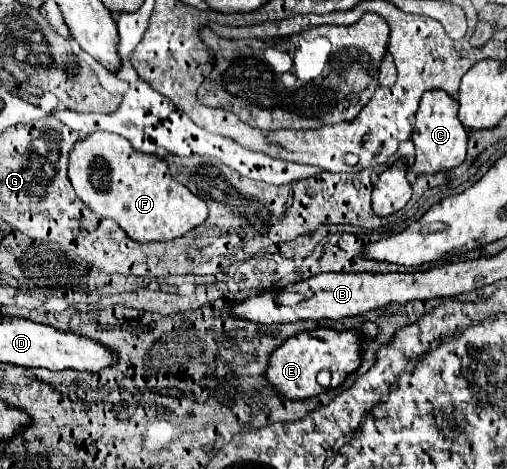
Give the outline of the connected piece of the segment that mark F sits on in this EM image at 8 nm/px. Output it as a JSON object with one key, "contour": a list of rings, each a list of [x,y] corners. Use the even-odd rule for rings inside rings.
{"contour":[[[94,132],[78,140],[70,152],[68,178],[90,212],[114,220],[136,242],[180,238],[208,216],[206,202],[176,182],[164,160],[134,150],[118,134]]]}

